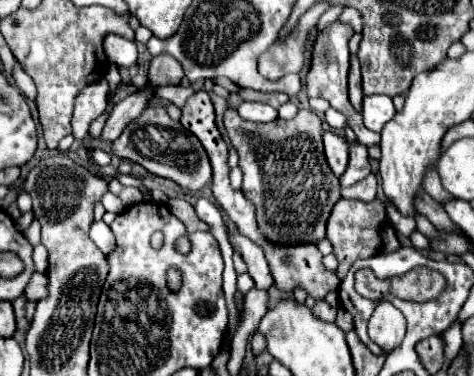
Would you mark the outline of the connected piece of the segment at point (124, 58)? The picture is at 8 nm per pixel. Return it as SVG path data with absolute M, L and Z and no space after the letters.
M106 34L104 36L104 52L108 56L110 62L118 64L118 66L134 66L136 58L138 58L138 50L136 44L132 40L126 40L118 34Z

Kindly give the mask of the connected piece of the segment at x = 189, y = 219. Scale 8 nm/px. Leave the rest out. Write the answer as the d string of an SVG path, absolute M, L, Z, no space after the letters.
M168 200L166 206L170 208L170 212L174 216L178 216L186 224L186 228L190 228L190 232L194 232L194 230L210 232L210 226L196 216L196 212L194 212L194 208L192 208L190 202L186 202L186 200Z

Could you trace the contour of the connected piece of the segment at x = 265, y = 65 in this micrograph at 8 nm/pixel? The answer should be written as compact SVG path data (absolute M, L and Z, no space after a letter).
M314 4L310 10L306 10L294 30L284 40L276 40L260 56L258 72L268 80L278 80L290 72L300 72L306 64L308 38L322 12L326 12L328 8L328 4Z

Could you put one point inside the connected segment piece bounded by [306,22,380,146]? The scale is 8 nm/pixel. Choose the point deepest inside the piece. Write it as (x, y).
(329, 73)

